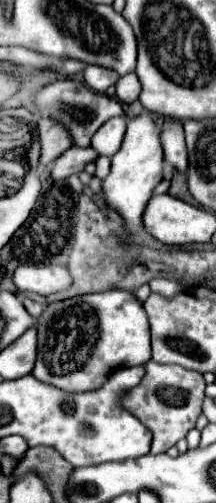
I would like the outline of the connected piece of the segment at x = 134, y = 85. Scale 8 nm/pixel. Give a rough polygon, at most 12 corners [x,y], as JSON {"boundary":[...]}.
{"boundary":[[126,74],[116,82],[116,98],[132,104],[140,96],[138,76]]}

